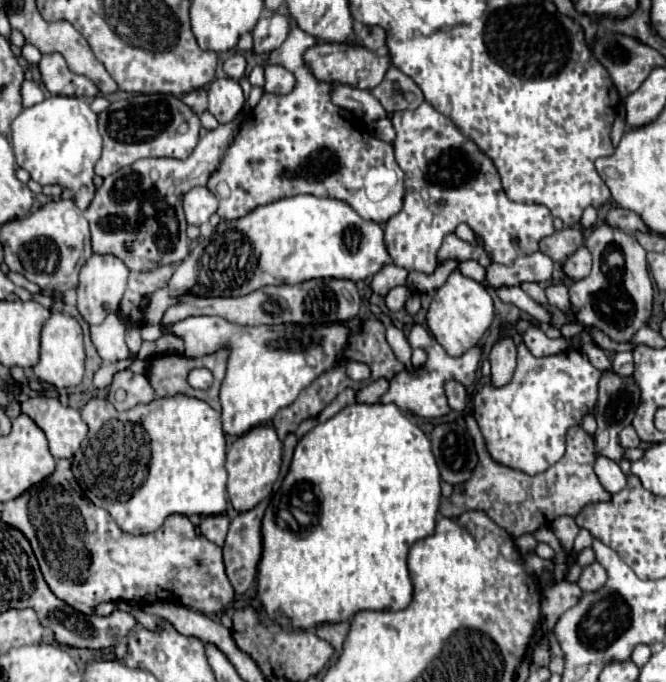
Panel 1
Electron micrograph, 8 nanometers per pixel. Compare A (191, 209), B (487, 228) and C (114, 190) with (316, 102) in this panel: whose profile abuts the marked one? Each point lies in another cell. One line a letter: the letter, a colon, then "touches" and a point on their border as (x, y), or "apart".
A: touches (215, 196)
B: touches (402, 181)
C: touches (224, 153)

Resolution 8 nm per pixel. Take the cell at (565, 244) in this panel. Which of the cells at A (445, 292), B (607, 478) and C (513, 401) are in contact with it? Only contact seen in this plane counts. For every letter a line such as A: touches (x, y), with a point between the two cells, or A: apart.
A: apart
B: apart
C: apart

